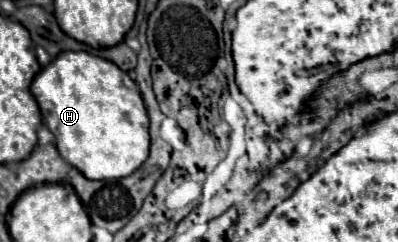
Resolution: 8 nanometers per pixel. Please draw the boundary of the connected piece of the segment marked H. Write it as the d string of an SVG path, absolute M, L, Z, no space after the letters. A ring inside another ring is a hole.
M62 51L36 75L30 91L40 105L46 127L54 135L58 153L88 179L120 179L146 161L150 147L146 107L138 85L116 63L86 51Z

